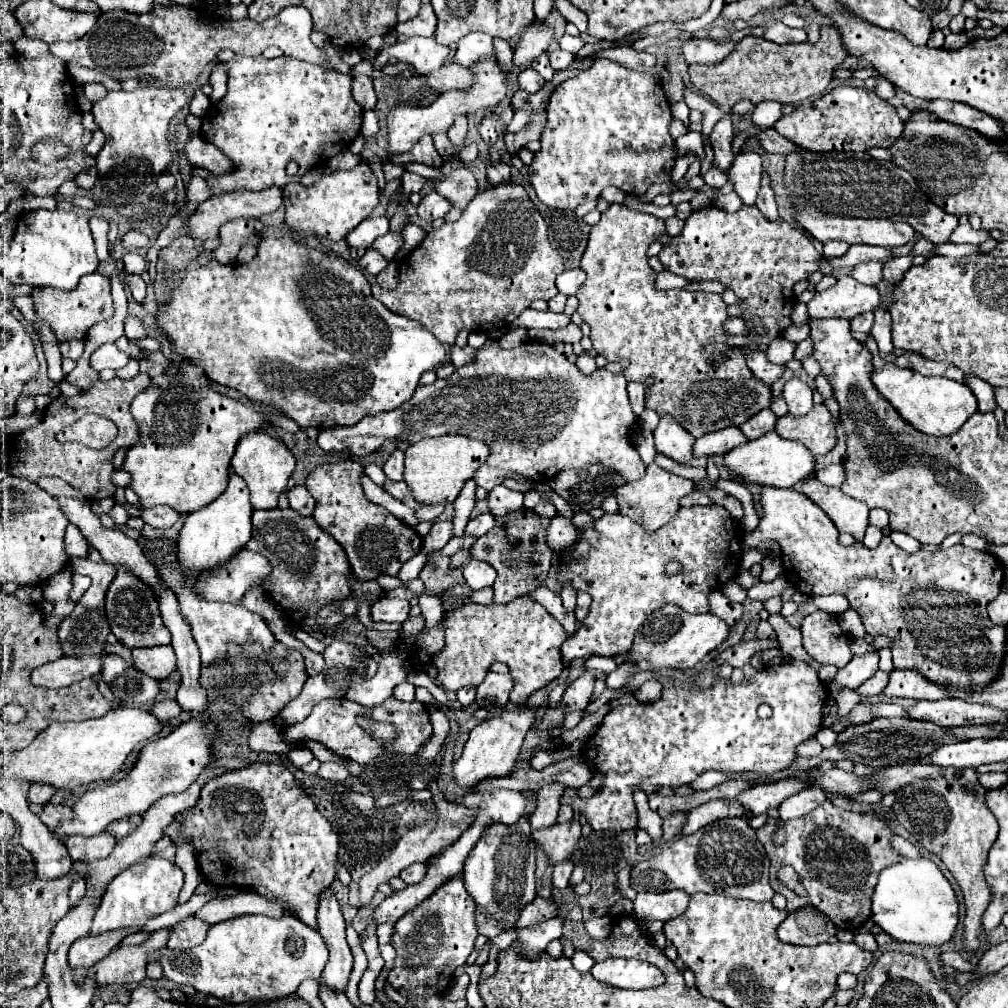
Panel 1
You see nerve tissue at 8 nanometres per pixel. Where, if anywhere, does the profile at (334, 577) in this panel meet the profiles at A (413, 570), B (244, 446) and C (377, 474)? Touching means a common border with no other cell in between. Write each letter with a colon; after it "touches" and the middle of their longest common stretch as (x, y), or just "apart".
A: apart
B: touches (265, 509)
C: apart

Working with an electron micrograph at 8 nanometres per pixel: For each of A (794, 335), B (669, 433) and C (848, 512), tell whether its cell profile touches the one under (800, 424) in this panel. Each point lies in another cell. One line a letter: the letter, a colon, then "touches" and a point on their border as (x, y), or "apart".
A: apart
B: apart
C: apart

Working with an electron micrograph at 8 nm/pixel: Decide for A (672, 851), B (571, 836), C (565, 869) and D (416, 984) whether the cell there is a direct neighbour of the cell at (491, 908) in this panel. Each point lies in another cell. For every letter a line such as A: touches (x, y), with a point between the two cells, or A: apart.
A: apart
B: touches (532, 838)
C: apart
D: touches (468, 892)

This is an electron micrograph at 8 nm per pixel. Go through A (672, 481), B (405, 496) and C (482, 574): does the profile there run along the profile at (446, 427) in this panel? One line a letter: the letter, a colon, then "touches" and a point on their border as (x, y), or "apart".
A: touches (639, 477)
B: apart
C: apart

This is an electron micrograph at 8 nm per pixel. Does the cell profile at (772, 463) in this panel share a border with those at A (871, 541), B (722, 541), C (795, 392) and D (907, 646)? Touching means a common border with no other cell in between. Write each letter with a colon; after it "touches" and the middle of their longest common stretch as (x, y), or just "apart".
A: apart
B: apart
C: apart
D: touches (777, 487)

